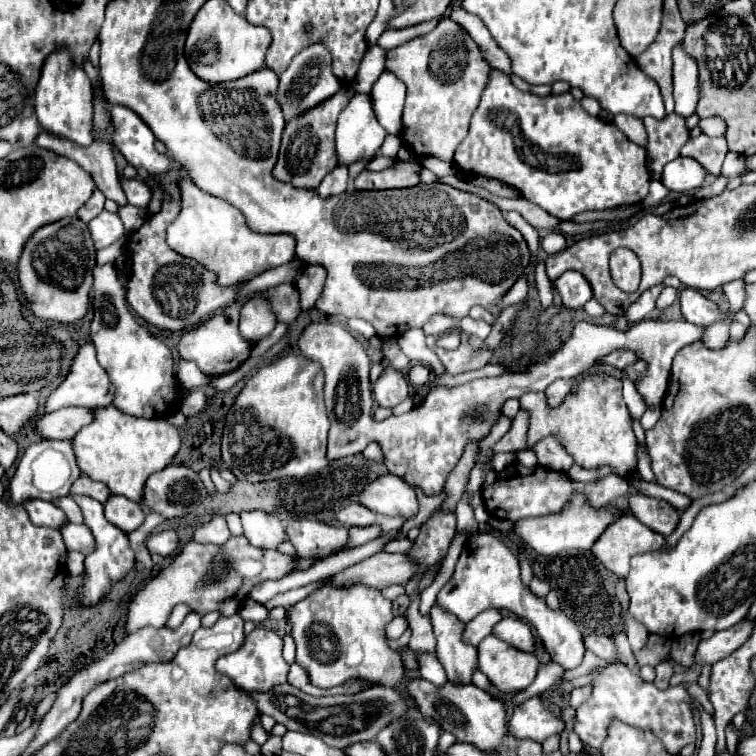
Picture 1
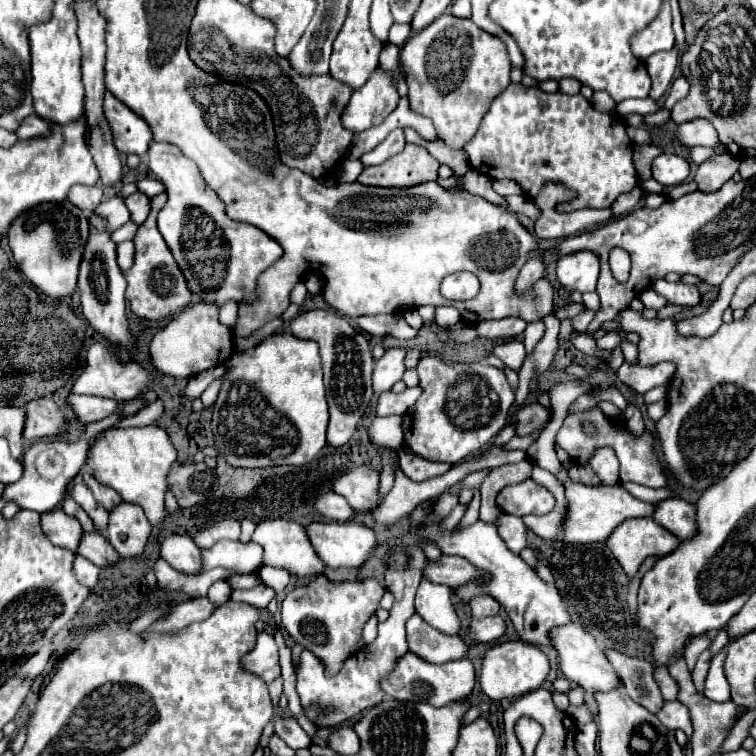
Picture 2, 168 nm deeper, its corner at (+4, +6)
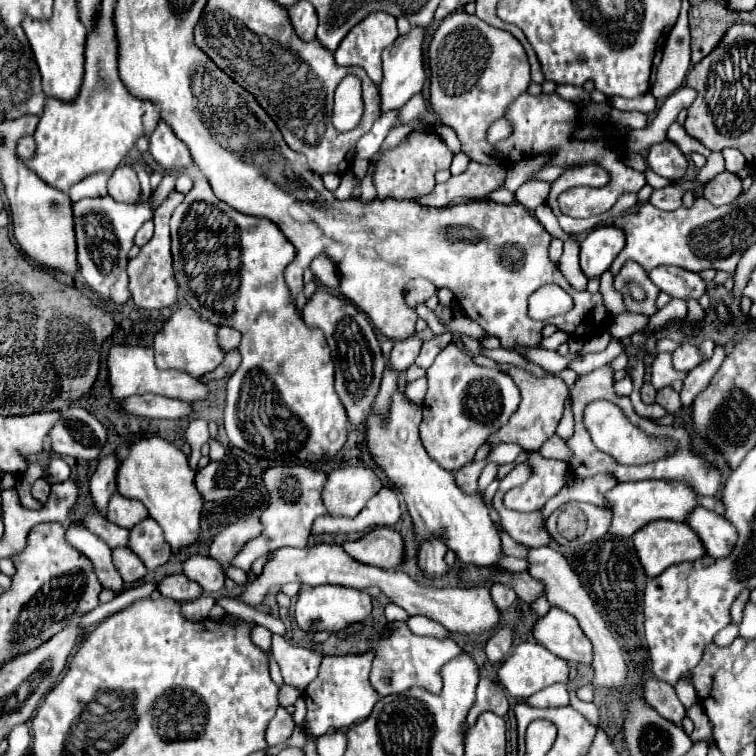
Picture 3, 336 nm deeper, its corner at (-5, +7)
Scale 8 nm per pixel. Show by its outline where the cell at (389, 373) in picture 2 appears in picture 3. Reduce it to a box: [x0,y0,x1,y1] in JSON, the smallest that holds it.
[387,337,421,375]

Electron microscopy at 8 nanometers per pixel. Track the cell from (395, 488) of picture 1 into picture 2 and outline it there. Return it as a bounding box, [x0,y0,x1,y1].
[332,466,380,510]

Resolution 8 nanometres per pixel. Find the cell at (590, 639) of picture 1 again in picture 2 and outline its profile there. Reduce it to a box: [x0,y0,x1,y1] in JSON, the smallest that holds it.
[606,650,664,712]

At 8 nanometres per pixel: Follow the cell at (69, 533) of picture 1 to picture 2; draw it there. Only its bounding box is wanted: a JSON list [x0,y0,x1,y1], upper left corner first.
[78,532,120,568]

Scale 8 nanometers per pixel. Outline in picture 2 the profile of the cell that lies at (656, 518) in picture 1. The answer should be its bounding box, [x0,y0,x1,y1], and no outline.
[654,498,698,540]

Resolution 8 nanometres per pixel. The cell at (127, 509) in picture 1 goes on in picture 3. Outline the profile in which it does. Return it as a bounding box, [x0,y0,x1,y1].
[129,517,171,569]

